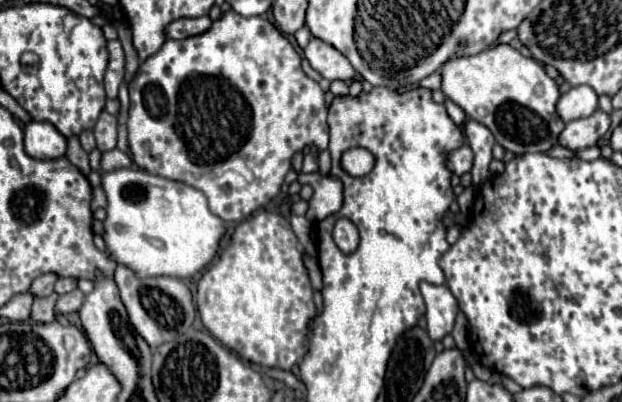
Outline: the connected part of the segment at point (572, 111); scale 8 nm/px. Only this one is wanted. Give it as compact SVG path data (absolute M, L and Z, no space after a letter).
M575 86L567 94L563 94L557 102L557 114L561 120L571 122L577 118L587 118L599 108L597 94L591 86Z

